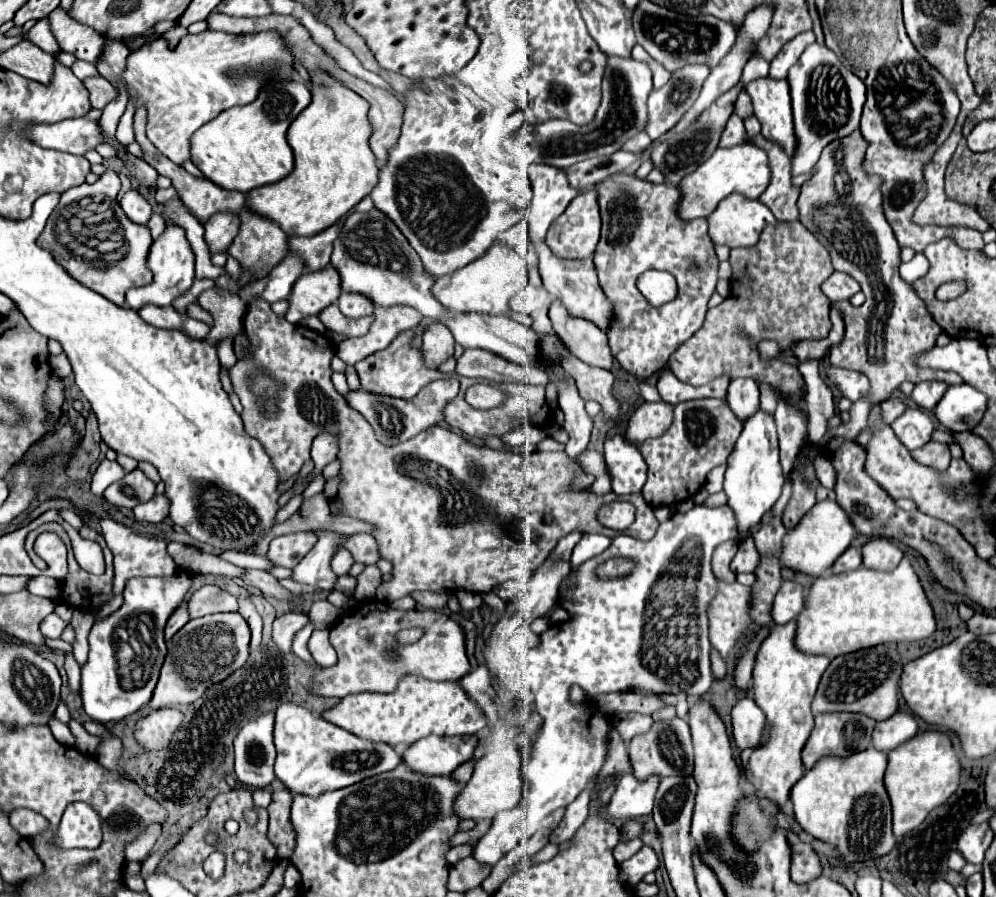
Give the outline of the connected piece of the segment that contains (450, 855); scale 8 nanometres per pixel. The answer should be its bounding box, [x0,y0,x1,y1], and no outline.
[445,846,471,864]

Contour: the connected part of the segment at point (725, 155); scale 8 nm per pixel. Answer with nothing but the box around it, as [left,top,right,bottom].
[677,142,771,220]

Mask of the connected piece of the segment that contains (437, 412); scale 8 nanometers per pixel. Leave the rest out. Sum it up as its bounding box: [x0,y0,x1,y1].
[347,378,459,446]

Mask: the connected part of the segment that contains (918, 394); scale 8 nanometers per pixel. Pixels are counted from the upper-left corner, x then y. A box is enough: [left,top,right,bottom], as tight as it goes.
[911,382,947,410]

